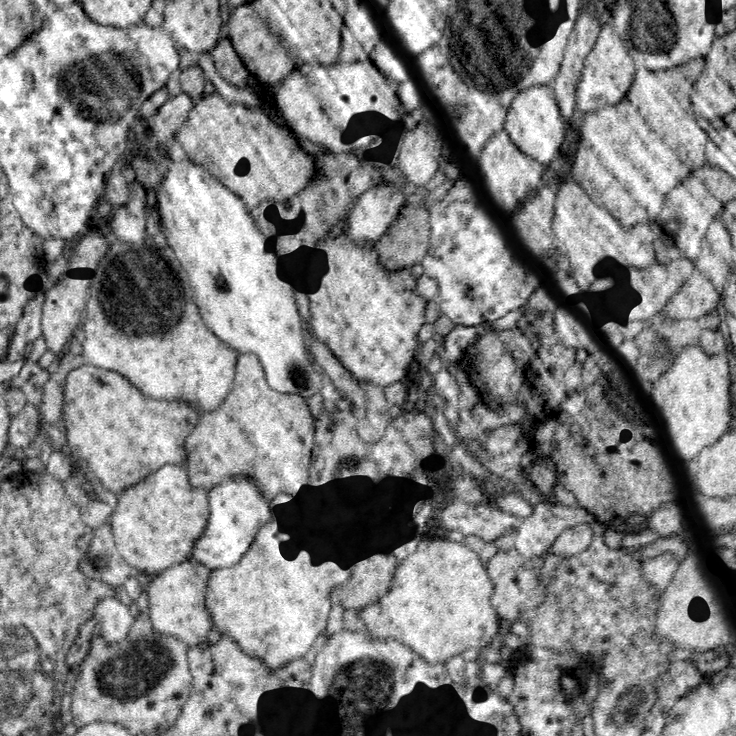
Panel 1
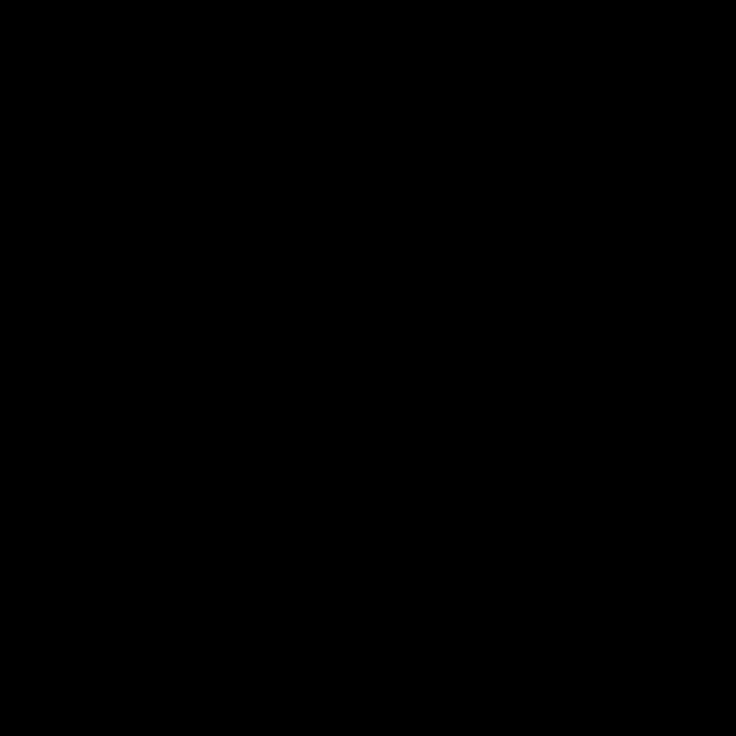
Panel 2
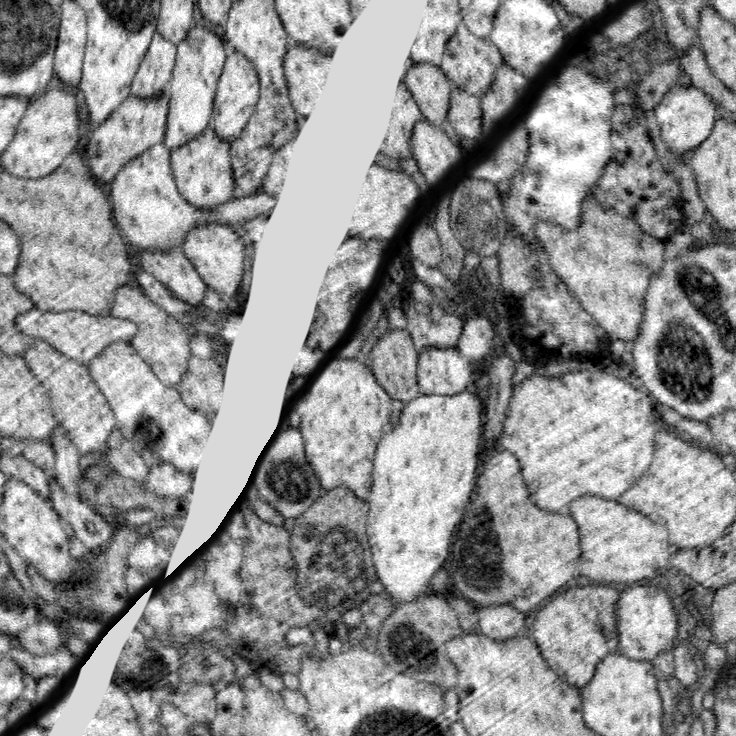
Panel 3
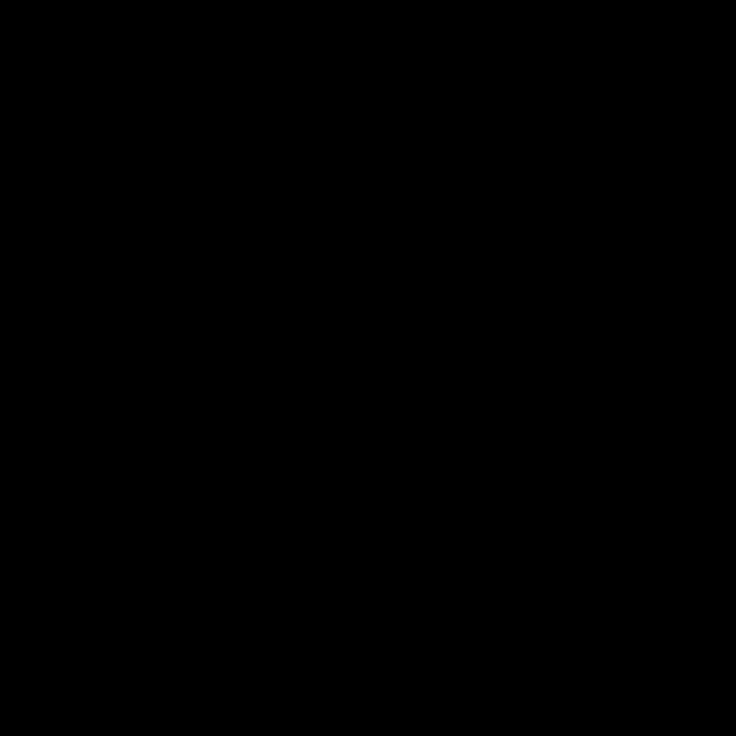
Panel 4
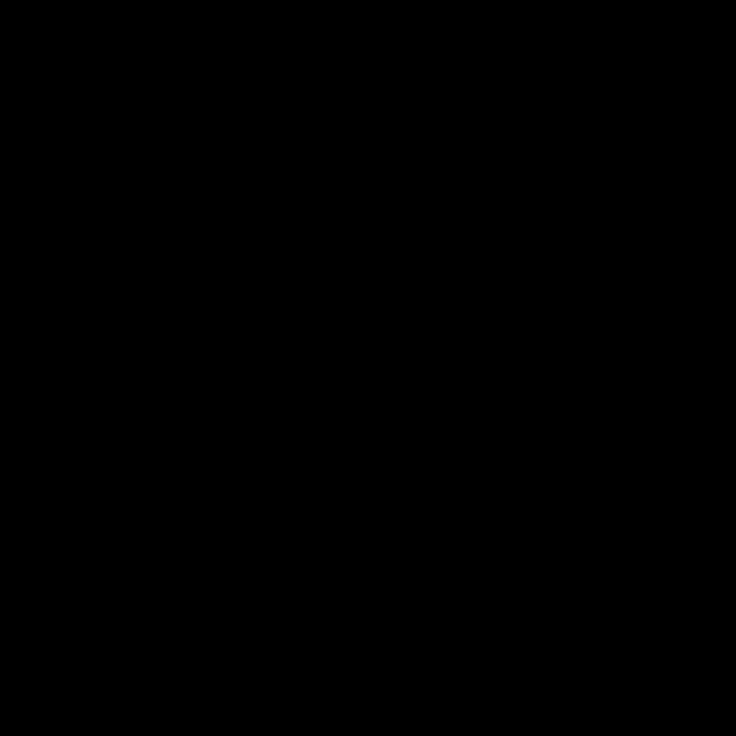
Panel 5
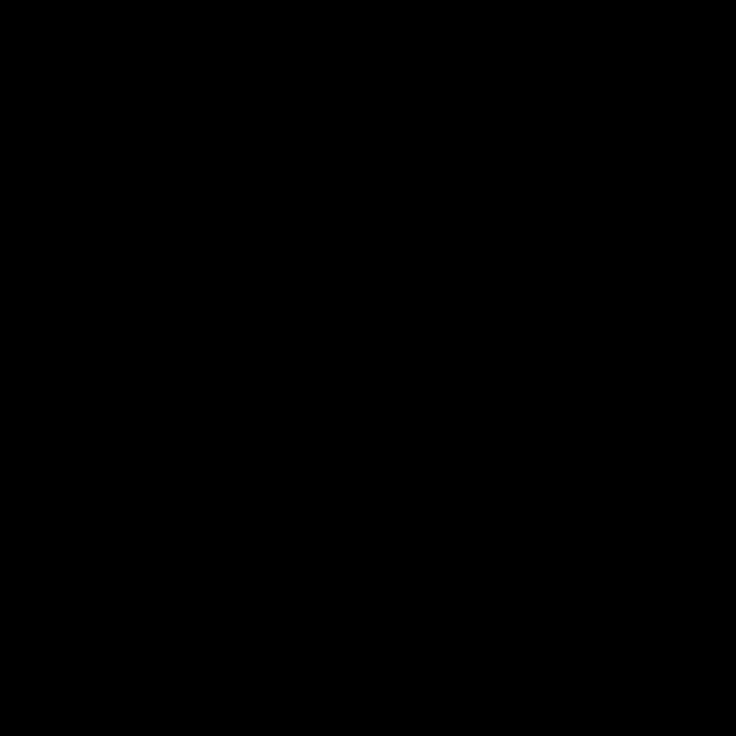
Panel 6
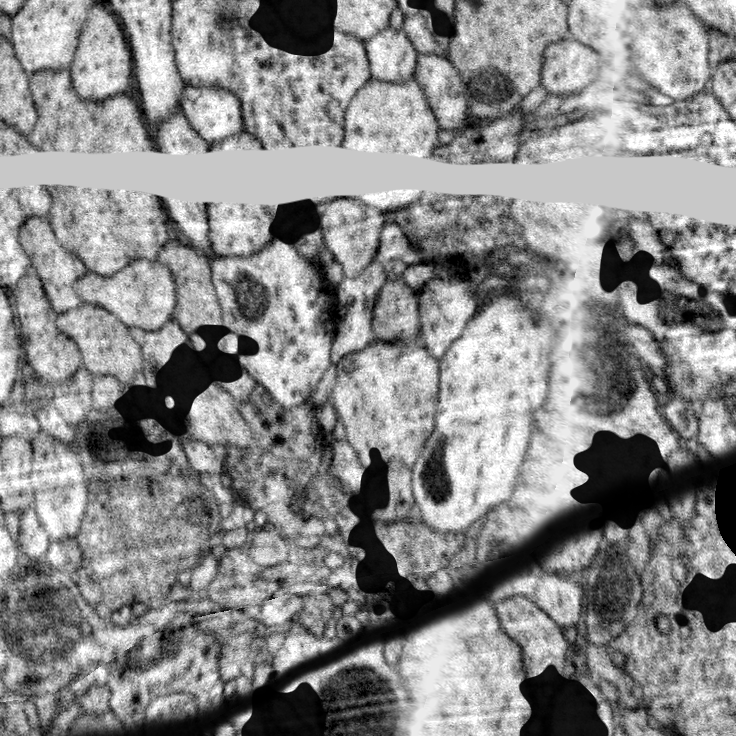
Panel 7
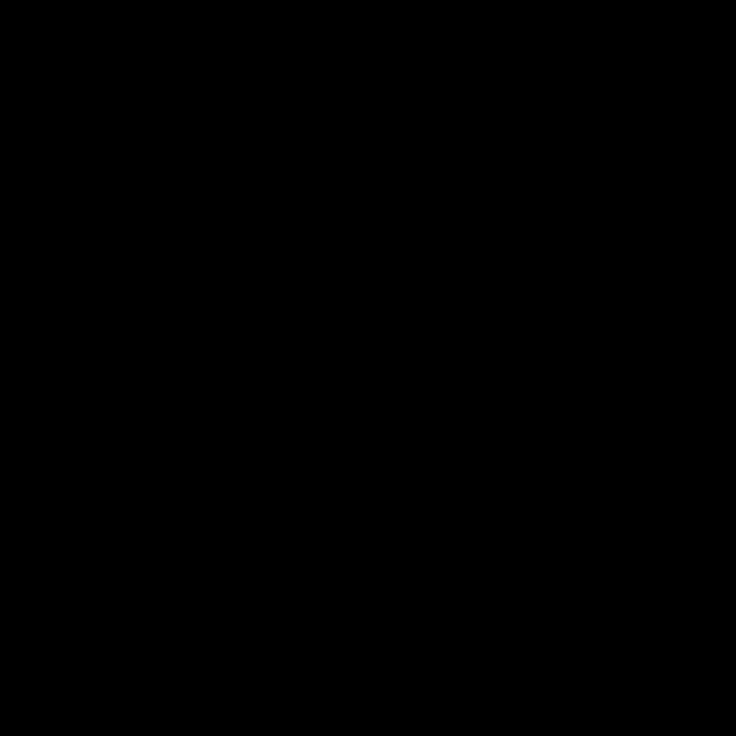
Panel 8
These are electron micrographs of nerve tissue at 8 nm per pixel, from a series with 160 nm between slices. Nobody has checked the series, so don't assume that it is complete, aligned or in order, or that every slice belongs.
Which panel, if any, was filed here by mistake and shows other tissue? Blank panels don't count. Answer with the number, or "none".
none

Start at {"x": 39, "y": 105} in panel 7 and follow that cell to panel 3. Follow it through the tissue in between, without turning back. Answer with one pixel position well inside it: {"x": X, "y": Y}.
{"x": 71, "y": 260}

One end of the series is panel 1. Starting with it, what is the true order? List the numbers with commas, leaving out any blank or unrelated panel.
1, 7, 3

